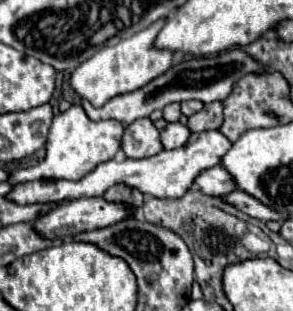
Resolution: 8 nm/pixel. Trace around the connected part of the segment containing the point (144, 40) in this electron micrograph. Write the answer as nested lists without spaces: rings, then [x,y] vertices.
[[[165,18],[159,22],[153,22],[149,28],[133,34],[131,38],[125,38],[123,42],[115,46],[105,46],[97,54],[93,54],[89,60],[85,60],[71,76],[71,86],[73,90],[89,100],[95,108],[103,106],[111,98],[119,94],[127,94],[133,90],[139,90],[147,82],[155,80],[159,74],[165,74],[173,66],[173,52],[171,50],[159,50],[155,48],[155,36],[163,28]]]

